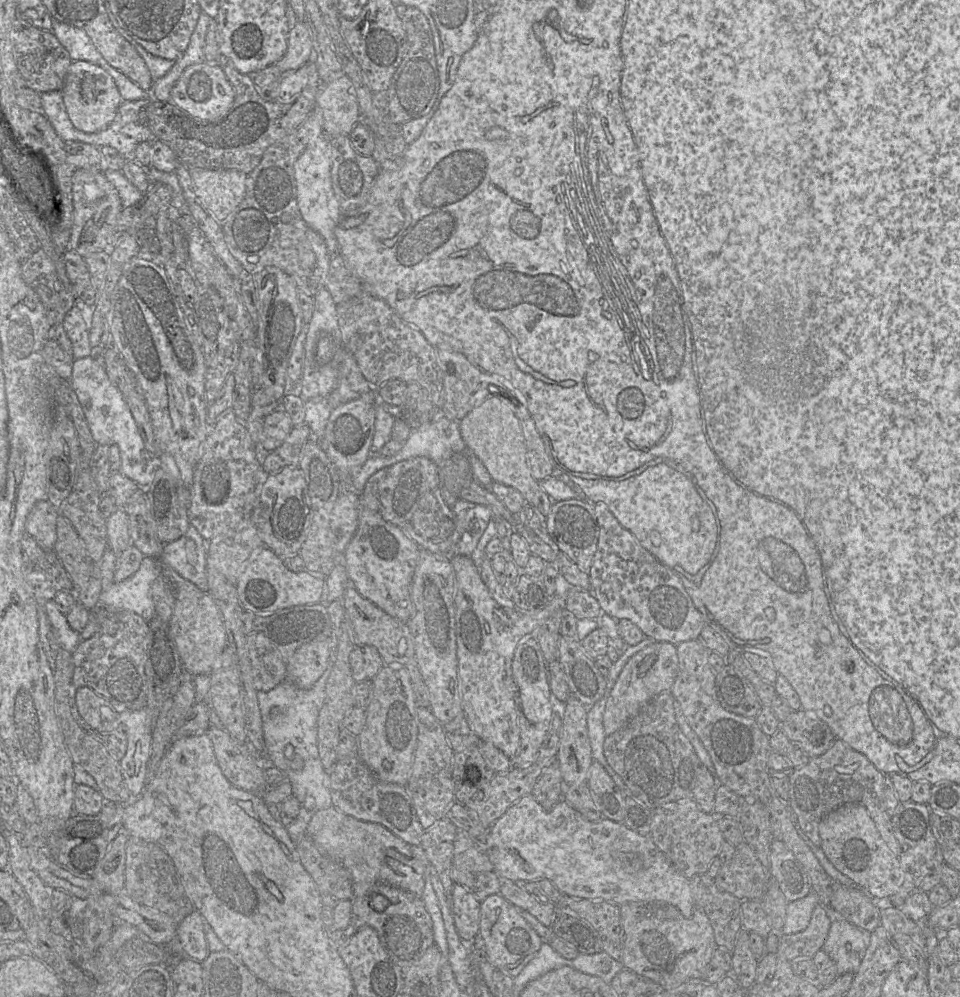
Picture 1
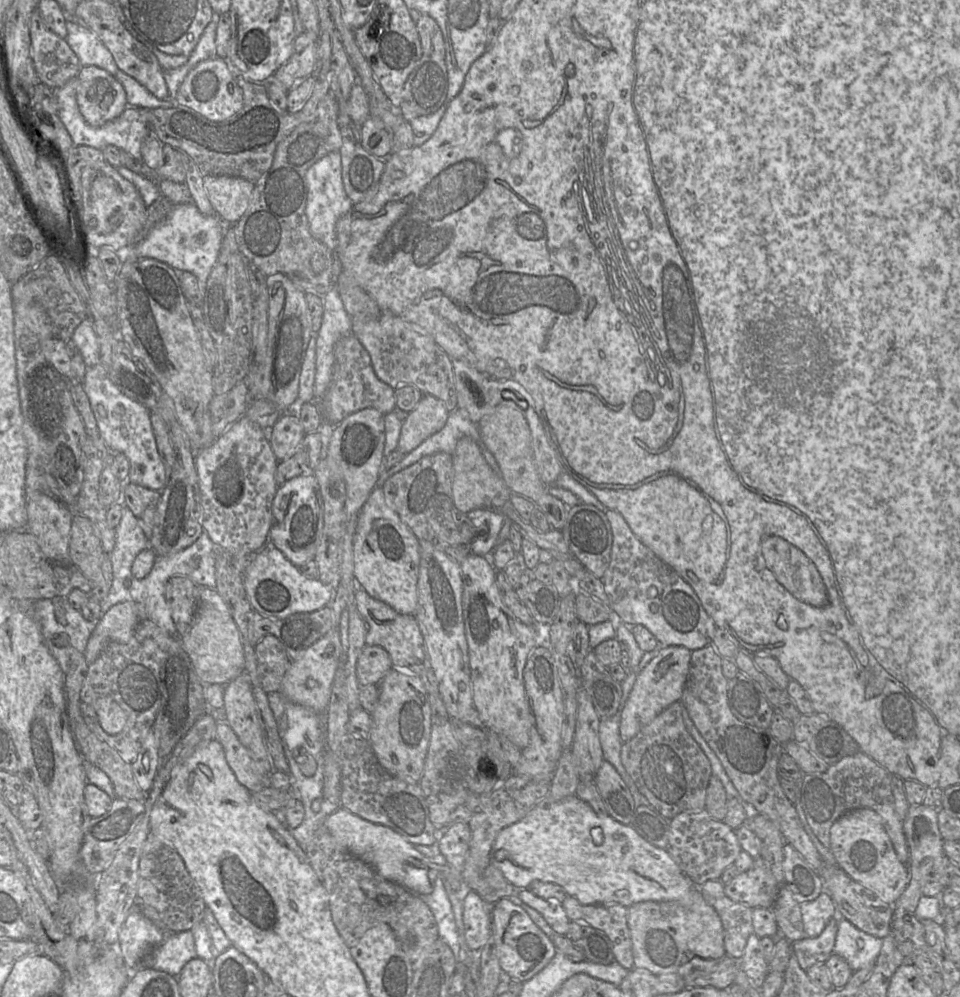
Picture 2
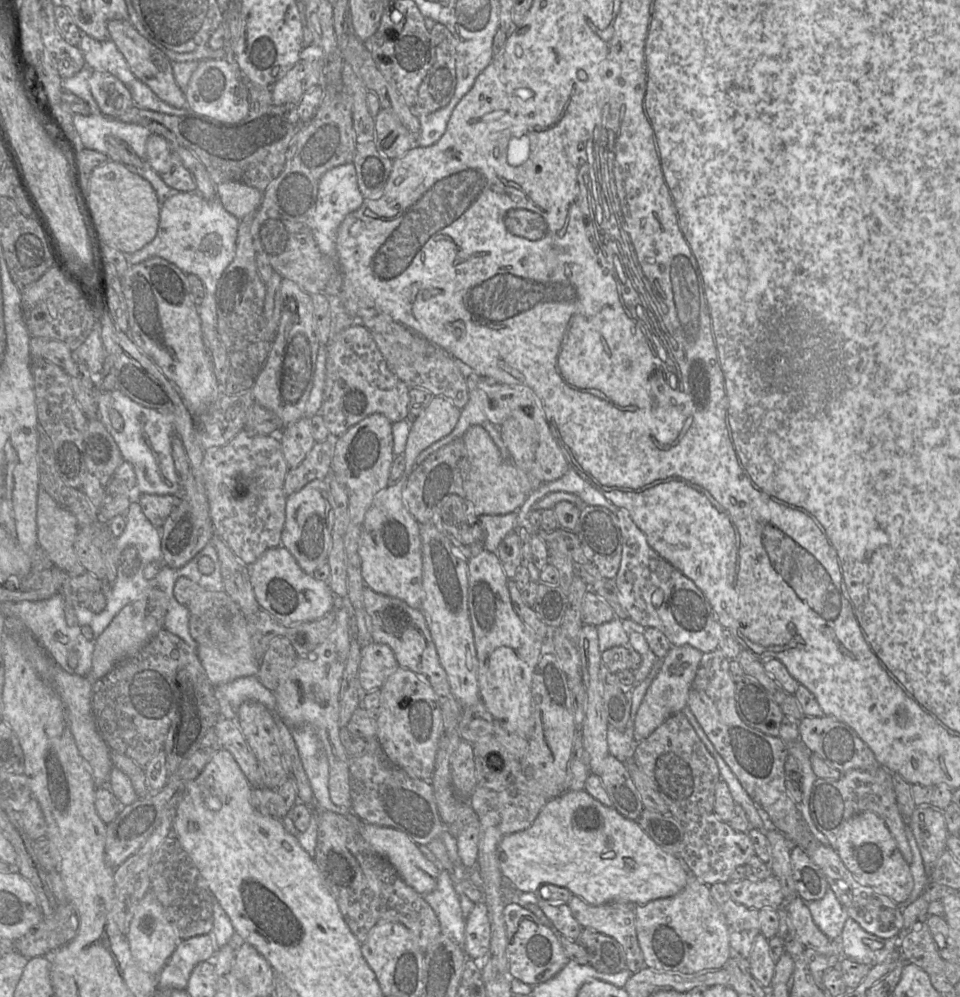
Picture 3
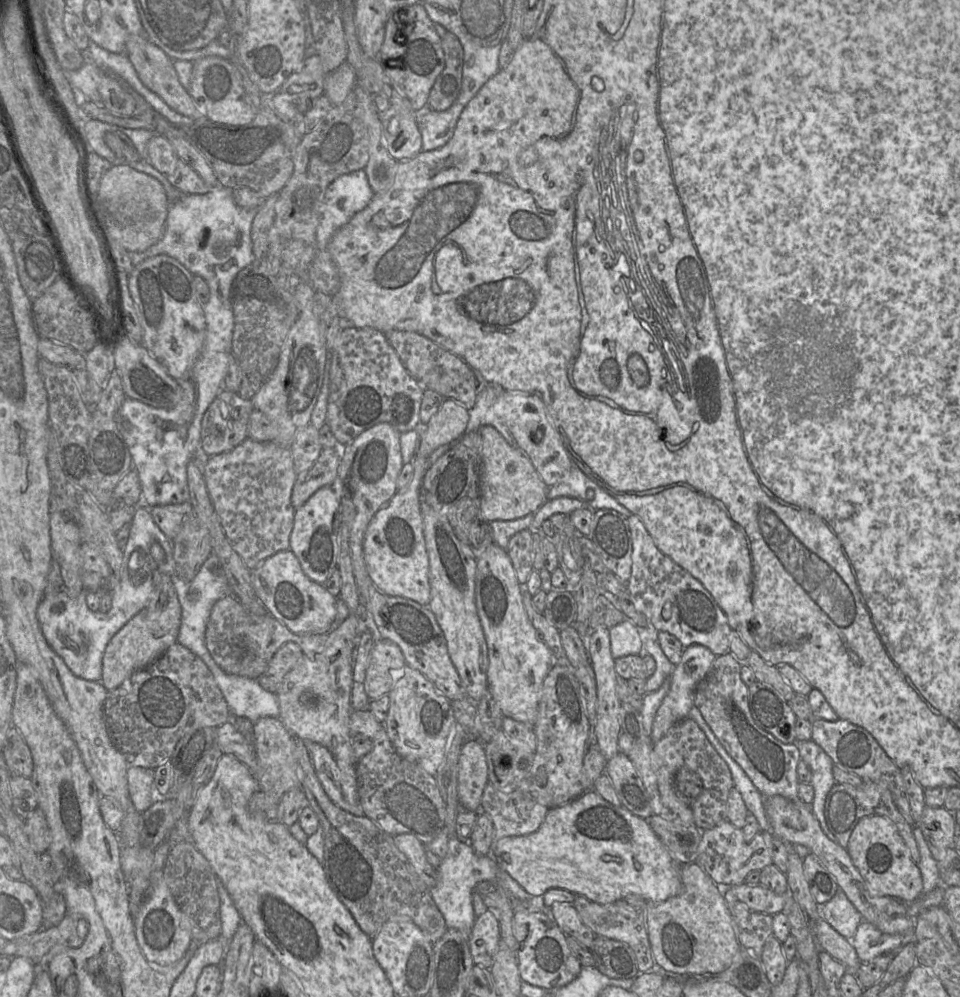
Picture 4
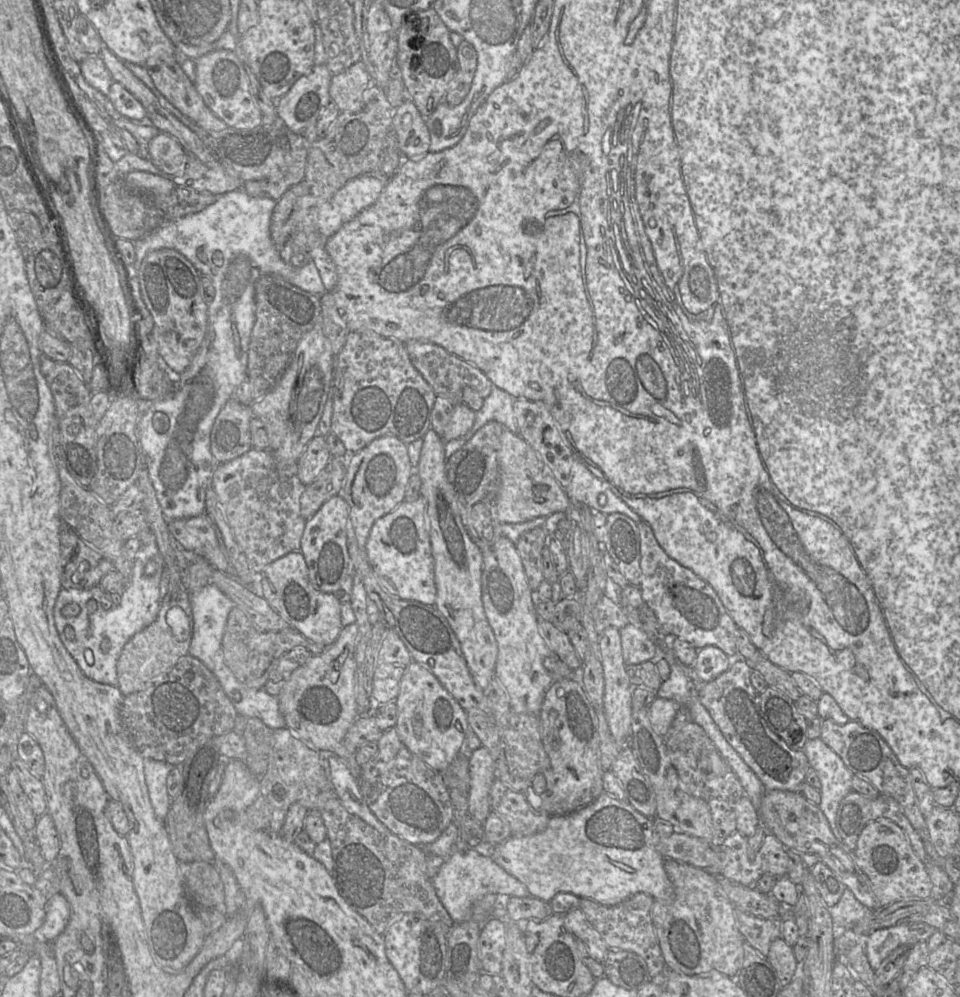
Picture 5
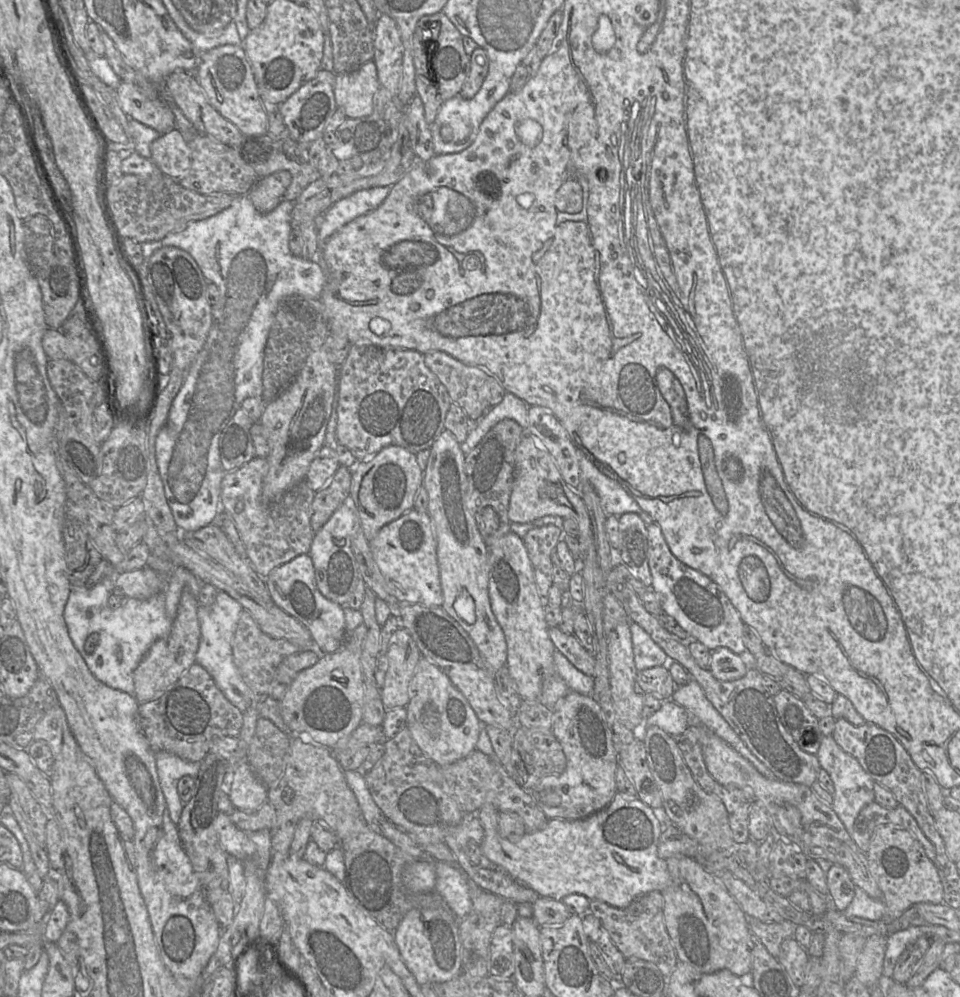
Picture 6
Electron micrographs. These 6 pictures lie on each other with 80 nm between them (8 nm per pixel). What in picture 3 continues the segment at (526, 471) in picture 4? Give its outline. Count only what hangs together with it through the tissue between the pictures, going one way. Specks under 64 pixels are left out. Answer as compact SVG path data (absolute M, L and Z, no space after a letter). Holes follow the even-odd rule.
M482 426L470 427L462 440L466 450L464 498L472 504L475 514L505 515L516 512L534 489L530 479L510 461L505 447L501 450Z

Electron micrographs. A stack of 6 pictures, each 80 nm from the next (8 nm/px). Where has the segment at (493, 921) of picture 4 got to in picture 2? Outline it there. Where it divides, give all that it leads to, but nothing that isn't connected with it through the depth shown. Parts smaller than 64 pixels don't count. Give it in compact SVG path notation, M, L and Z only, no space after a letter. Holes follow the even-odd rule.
M470 891L463 900L463 922L468 948L480 951L492 935L491 910L475 891Z

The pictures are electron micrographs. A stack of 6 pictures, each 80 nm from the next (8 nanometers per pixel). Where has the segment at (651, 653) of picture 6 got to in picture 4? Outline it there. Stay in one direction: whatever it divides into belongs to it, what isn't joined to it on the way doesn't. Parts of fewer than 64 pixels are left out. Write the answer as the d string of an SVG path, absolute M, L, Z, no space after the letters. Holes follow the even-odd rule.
M623 621L609 628L611 653L614 659L627 655L649 655L643 648L643 641L635 626Z

